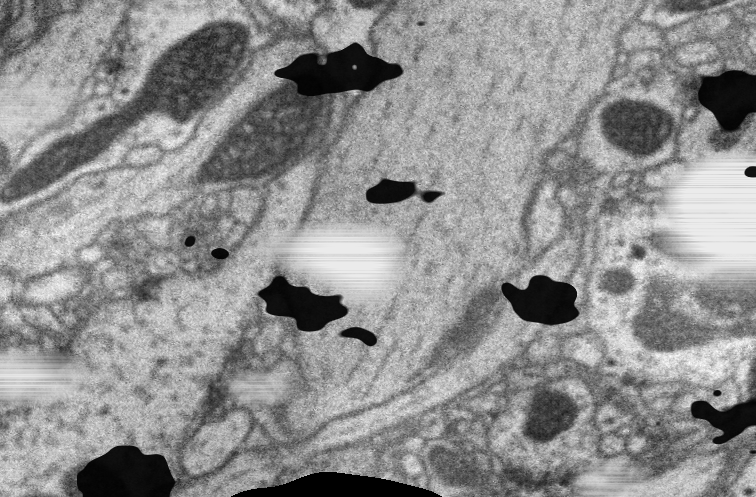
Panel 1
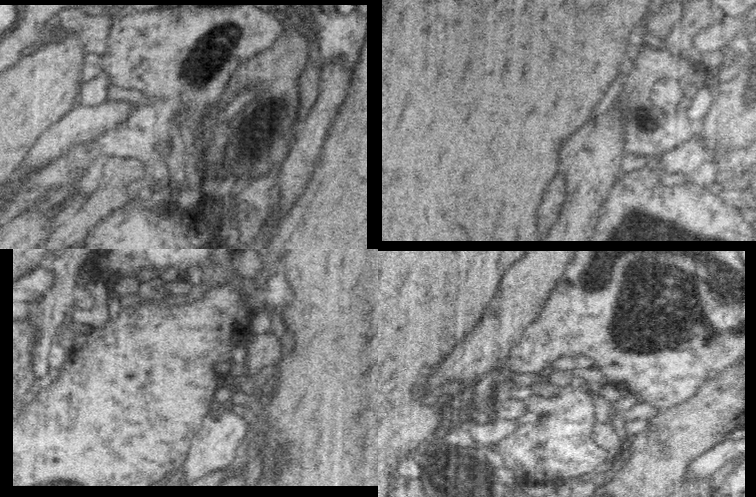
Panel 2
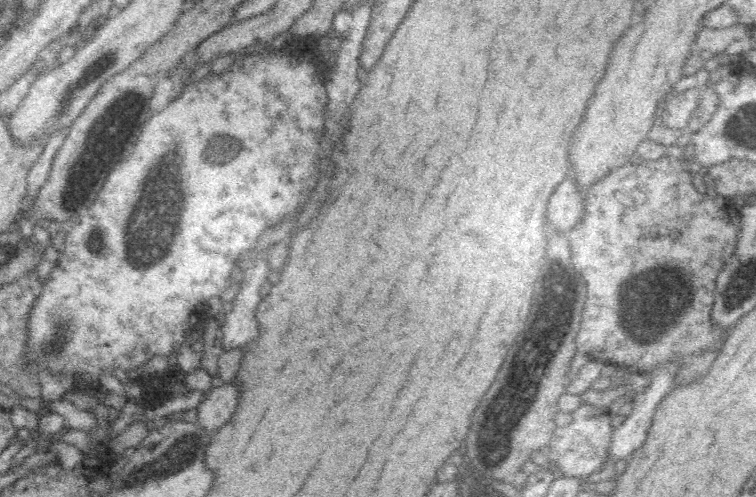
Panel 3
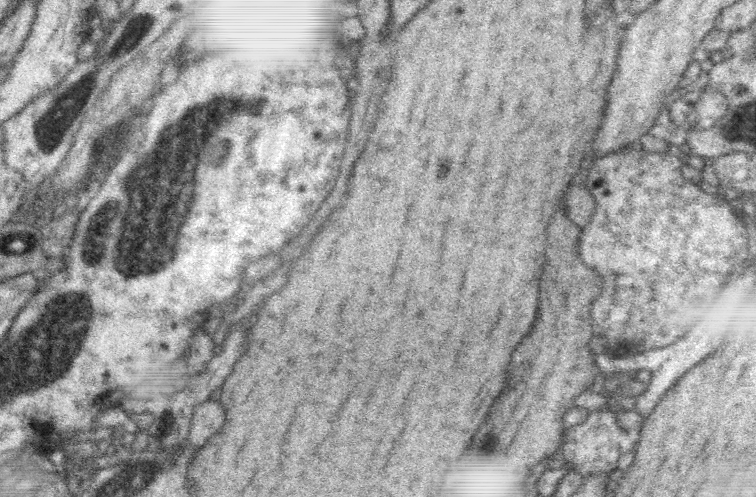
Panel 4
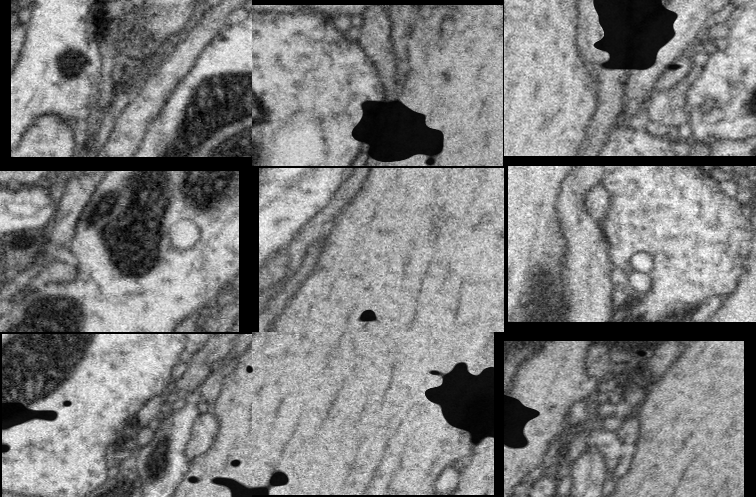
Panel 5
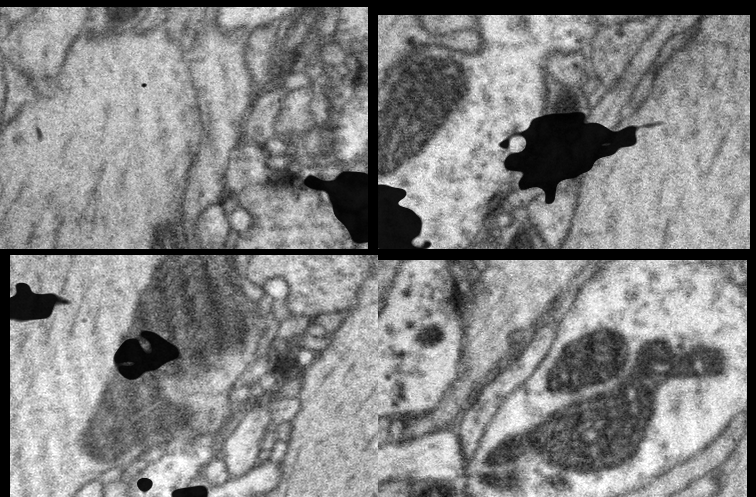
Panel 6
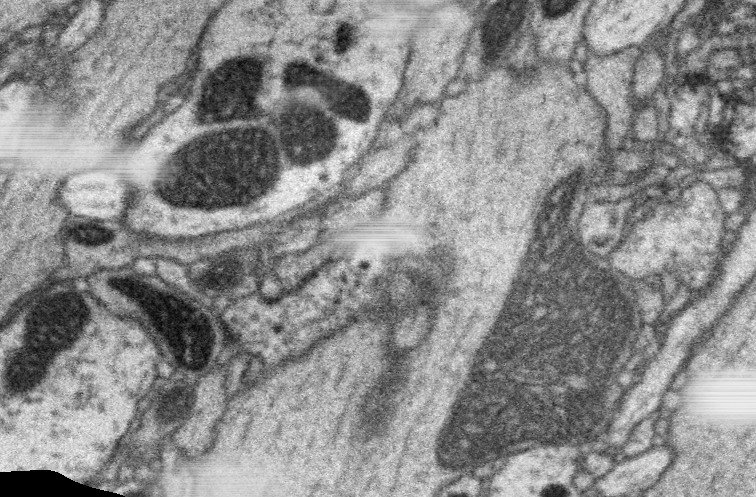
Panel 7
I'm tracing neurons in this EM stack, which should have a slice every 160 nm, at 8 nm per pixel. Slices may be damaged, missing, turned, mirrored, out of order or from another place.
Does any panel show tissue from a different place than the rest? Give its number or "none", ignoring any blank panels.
none

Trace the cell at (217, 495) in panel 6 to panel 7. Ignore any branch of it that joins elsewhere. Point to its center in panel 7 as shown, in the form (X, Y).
(630, 476)

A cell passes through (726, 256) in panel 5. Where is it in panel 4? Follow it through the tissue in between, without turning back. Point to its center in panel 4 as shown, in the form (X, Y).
(665, 249)

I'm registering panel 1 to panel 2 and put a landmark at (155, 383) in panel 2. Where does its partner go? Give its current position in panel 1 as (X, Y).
(142, 394)

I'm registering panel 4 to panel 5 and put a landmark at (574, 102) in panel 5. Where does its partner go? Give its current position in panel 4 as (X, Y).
(574, 113)

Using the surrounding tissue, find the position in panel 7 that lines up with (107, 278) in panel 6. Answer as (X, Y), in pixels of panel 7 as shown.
(476, 272)

